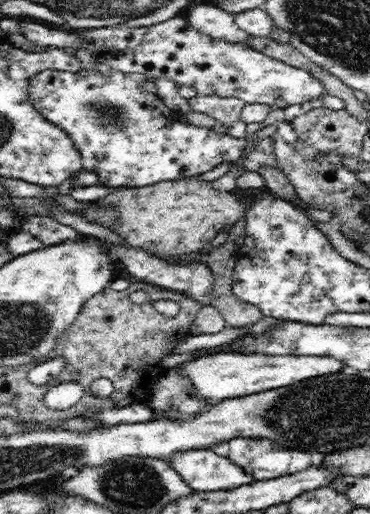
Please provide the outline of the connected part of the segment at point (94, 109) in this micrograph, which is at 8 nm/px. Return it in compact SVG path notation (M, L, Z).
M112 65L107 73L93 67L82 67L77 71L43 69L30 77L27 91L35 110L71 138L79 152L82 169L97 173L98 186L134 188L193 178L217 169L221 163L233 164L246 153L249 147L245 137L232 137L227 132L219 135L211 127L193 124L186 115L167 107L157 93L147 91L147 80L144 73L127 73Z

